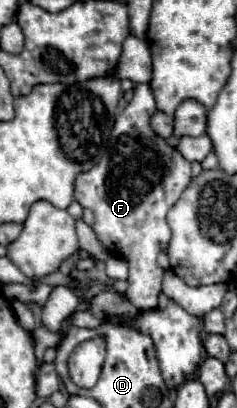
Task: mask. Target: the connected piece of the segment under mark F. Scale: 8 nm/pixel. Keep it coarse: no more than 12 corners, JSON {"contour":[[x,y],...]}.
{"contour":[[137,84],[101,162],[75,182],[93,230],[129,262],[125,298],[157,308],[165,216],[191,182]]}

